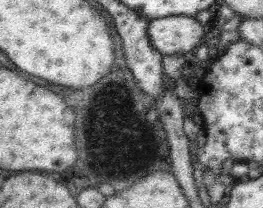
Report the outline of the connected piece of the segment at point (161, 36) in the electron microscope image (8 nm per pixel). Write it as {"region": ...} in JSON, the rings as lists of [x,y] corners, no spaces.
{"region":[[[165,16],[148,25],[152,46],[162,55],[176,53],[192,56],[204,34],[203,26],[192,16]]]}

